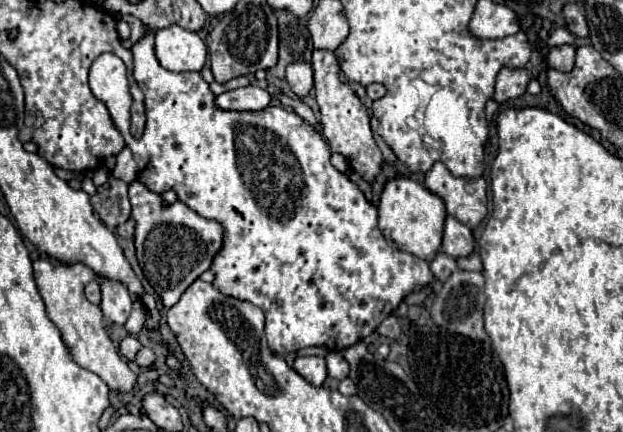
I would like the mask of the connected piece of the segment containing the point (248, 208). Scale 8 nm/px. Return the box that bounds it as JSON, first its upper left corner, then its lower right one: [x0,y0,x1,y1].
[90,27,434,355]

